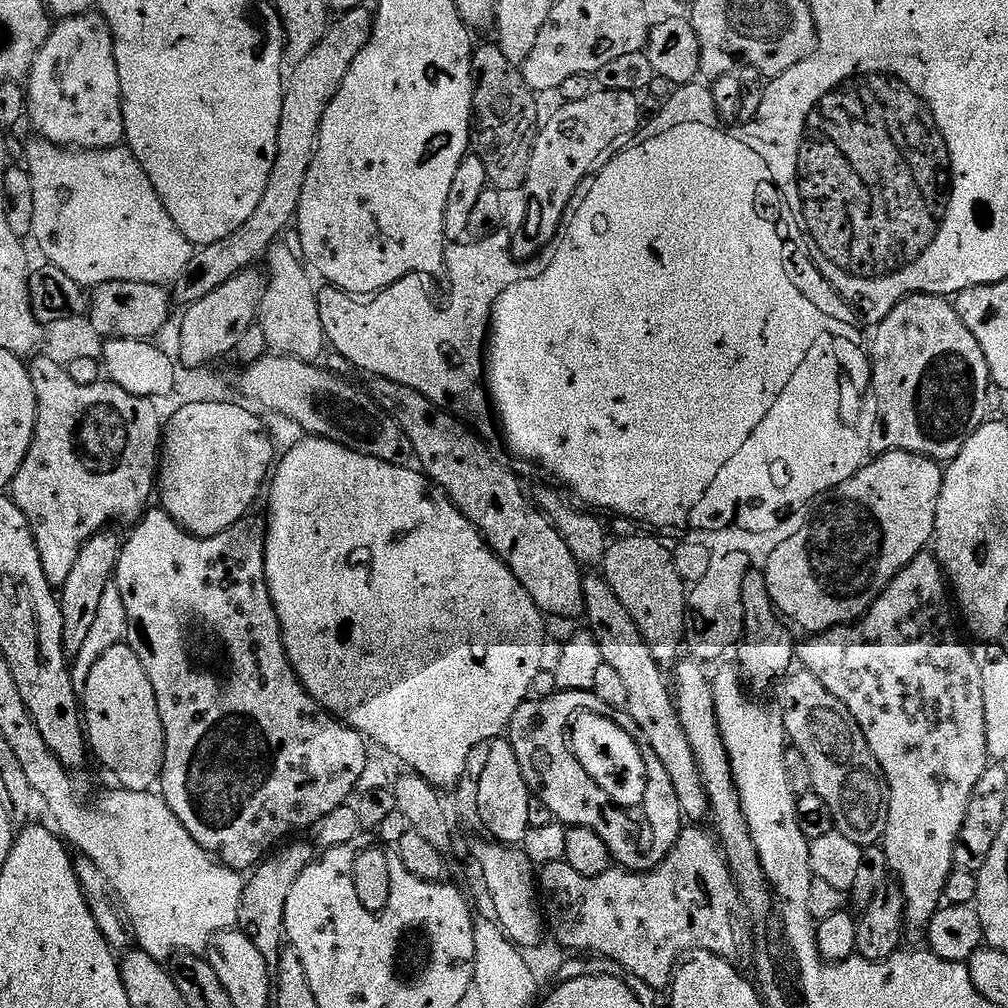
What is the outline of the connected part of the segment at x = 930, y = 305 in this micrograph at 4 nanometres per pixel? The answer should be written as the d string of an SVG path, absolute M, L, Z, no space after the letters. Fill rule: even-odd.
M925 292L908 296L898 301L894 310L890 310L876 327L872 344L871 395L877 400L876 416L880 420L880 429L877 427L873 431L871 447L880 454L893 450L913 452L937 462L955 458L962 446L966 446L966 438L970 438L970 434L974 434L974 430L978 430L990 416L986 354L982 354L982 346L978 346L978 338L974 338L974 334L966 330L962 318L958 318L955 303L942 296L927 296Z

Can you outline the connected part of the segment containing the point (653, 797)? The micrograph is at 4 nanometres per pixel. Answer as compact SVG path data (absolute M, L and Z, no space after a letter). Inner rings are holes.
M557 690L552 696L541 696L539 698L529 698L525 700L522 706L514 714L514 718L508 724L506 738L514 746L514 754L518 754L518 766L522 766L522 774L528 783L528 791L532 795L542 798L546 806L550 806L553 817L559 823L573 828L589 828L594 830L602 838L607 848L611 852L613 861L624 868L625 871L647 872L652 871L660 865L665 857L670 854L670 850L676 844L682 831L682 813L678 794L674 786L668 783L666 770L660 763L654 762L650 766L650 798L645 804L640 804L636 812L620 812L620 804L636 804L640 796L632 796L636 788L644 788L648 780L628 780L628 776L620 776L616 772L616 777L612 781L604 780L604 784L594 782L584 769L585 761L588 754L600 753L604 756L604 762L608 763L607 756L628 756L628 752L638 752L640 749L639 741L634 740L620 725L628 724L630 717L627 711L606 706L602 698L598 698L593 692L566 692ZM579 712L589 712L588 730L580 730L572 738L572 748L568 745L568 723L575 718Z

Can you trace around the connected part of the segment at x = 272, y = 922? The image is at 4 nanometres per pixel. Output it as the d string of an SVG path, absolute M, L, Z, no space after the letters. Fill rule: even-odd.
M285 843L256 865L249 875L253 876L247 877L241 898L239 927L252 939L254 946L258 946L262 958L266 958L269 969L272 970L279 969L280 955L284 953L286 947L284 935L286 898L290 898L290 889L294 887L294 882L298 882L298 874L302 874L302 870L306 870L306 866L314 859L314 848L311 843L308 843L309 845L292 843Z

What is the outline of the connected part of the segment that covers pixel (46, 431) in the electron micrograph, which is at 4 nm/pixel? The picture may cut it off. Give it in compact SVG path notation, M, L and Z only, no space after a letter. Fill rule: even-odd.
M36 354L31 357L28 364L30 382L34 382L34 398L36 399L36 437L32 440L30 450L18 470L18 474L13 478L10 485L10 498L26 514L26 522L36 539L38 554L42 558L42 570L46 578L53 586L62 586L66 578L70 578L70 570L74 567L74 558L82 550L84 543L94 534L109 527L108 520L132 520L139 521L149 507L148 499L153 499L154 489L157 487L158 480L158 457L162 443L162 416L156 413L157 406L151 399L135 397L120 389L111 382L99 382L94 385L78 385L68 373L67 367L52 361L47 354Z

